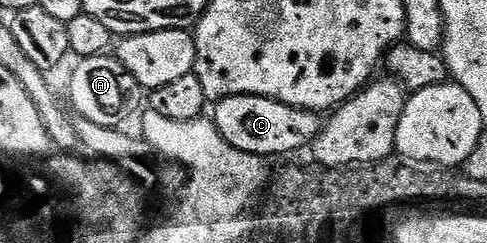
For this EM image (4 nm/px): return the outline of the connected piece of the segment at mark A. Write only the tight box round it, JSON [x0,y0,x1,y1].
[69,54,143,129]

